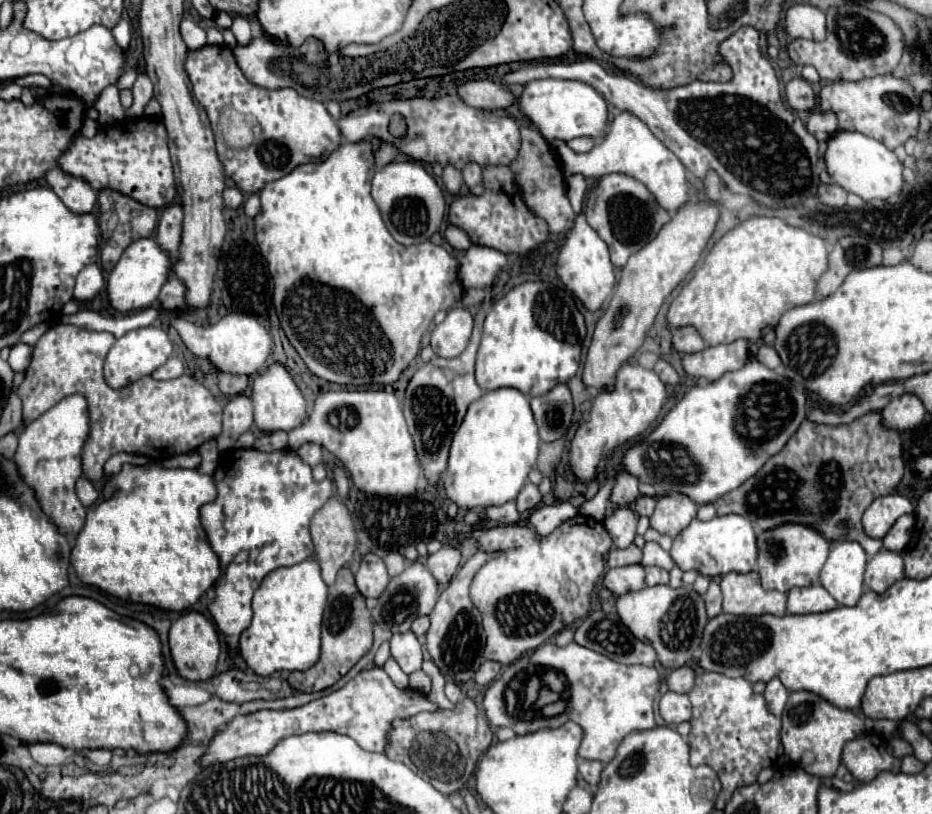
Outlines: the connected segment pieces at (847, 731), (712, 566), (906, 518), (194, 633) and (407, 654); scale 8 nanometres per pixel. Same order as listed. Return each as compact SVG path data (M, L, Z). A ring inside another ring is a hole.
M793 691L783 709L781 741L789 759L811 775L831 779L841 763L843 745L863 733L863 717L855 711L843 711L823 697L809 691Z
M735 513L721 515L709 521L699 521L699 519L691 521L691 525L673 539L673 547L671 547L671 557L683 571L697 569L701 575L715 579L727 575L729 571L737 571L737 573L753 571L755 553L757 553L757 545L755 545L753 525L751 521Z
M907 513L895 521L895 525L889 529L889 533L883 537L885 549L901 553L907 547L907 541L911 537L911 529L915 523L915 513Z
M197 611L183 613L171 625L169 647L171 647L171 655L173 655L175 667L177 667L181 677L185 677L189 681L205 681L205 679L211 679L215 675L221 643L219 643L219 631L217 631L215 623L211 619L207 619L205 615L201 615Z
M413 631L395 633L391 637L391 655L395 657L395 661L399 663L399 667L407 675L411 675L411 673L421 669L423 649L421 649L421 643L417 641L417 637L413 635Z

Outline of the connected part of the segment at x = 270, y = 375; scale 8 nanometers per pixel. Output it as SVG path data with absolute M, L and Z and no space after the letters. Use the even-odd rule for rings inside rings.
M271 363L269 367L265 367L263 371L257 373L257 377L253 379L253 385L251 385L251 401L255 407L255 425L265 433L271 433L275 429L291 431L307 419L305 397L299 391L299 387L295 385L289 371L279 363Z

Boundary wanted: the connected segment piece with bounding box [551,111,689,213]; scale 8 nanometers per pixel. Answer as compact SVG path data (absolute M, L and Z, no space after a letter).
M621 111L613 117L609 133L589 153L575 153L566 142L557 139L551 142L551 146L559 155L561 171L566 179L575 173L595 179L609 173L623 173L641 181L655 197L655 201L659 201L659 205L663 205L663 209L667 209L669 213L675 213L689 201L689 187L683 163L651 133L651 129L641 119L637 119L629 111Z

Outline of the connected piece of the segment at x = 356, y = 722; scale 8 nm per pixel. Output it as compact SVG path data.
M381 667L363 669L341 689L325 697L319 697L303 707L283 711L263 709L259 713L235 717L235 721L231 721L227 729L217 733L215 741L211 741L207 757L203 757L203 767L207 767L211 761L231 761L247 755L267 755L279 741L309 731L337 731L355 739L357 745L363 747L365 751L385 753L389 731L395 719L409 719L421 711L437 711L437 709L439 707L427 695L423 701L421 691L411 687L399 689Z

